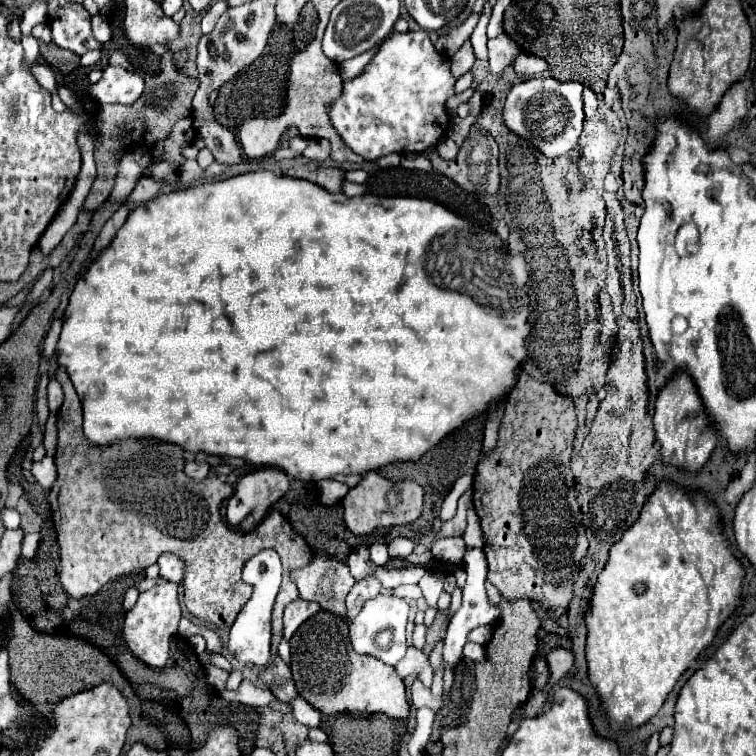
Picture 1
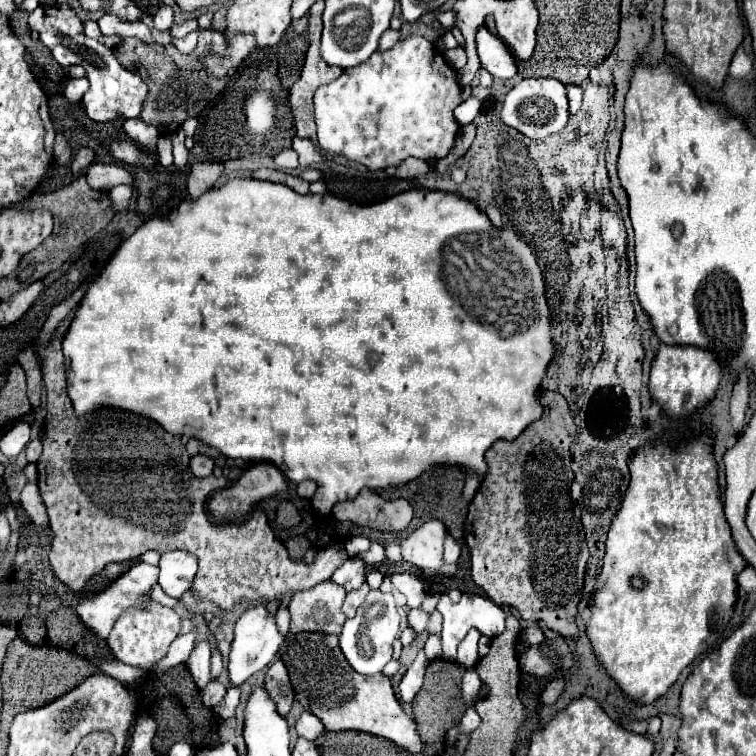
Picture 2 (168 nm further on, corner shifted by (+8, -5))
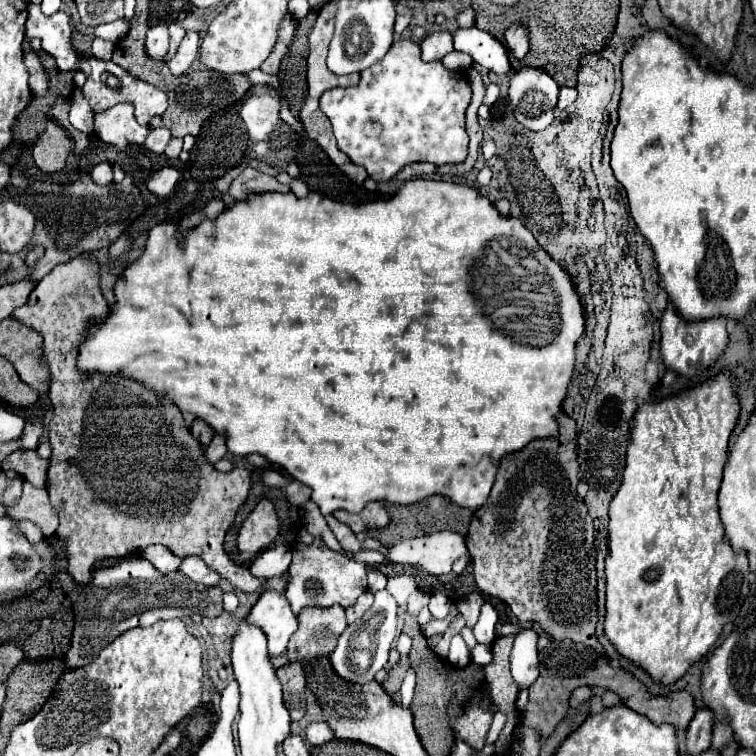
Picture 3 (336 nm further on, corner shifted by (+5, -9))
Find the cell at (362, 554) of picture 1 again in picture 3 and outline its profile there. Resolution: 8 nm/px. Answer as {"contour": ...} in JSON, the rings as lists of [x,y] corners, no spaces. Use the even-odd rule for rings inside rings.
{"contour":[[[319,538],[311,544],[295,544],[293,562],[289,566],[289,582],[285,588],[285,596],[295,614],[299,614],[305,606],[331,608],[339,604],[343,608],[353,606],[353,602],[367,590],[367,566],[363,562],[355,562],[343,554],[329,550]]]}

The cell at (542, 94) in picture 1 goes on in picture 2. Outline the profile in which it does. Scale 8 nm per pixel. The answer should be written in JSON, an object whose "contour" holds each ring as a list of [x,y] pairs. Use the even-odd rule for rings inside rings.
{"contour":[[[524,78],[518,82],[504,100],[502,108],[502,122],[524,136],[532,140],[544,140],[546,136],[560,134],[568,124],[568,98],[566,98],[566,86],[554,78]]]}

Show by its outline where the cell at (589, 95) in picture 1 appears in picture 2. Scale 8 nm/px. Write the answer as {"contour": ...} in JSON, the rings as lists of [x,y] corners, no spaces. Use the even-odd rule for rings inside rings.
{"contour":[[[568,86],[568,102],[570,102],[570,114],[576,114],[582,108],[582,90],[580,86]]]}

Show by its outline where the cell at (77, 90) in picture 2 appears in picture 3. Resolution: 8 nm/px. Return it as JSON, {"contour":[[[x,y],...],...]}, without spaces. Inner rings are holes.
{"contour":[[[77,88],[71,96],[71,114],[69,114],[71,124],[85,132],[85,134],[93,134],[93,110],[91,106],[85,102],[85,96],[81,92],[81,88]]]}

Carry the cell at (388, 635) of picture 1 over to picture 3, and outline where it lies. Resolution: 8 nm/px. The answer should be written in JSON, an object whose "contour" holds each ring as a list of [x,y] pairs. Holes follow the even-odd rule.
{"contour":[[[387,590],[375,592],[375,604],[363,614],[361,620],[349,624],[345,632],[339,636],[339,644],[329,656],[333,672],[351,684],[367,684],[373,676],[385,668],[389,648],[397,636],[397,602]]]}

